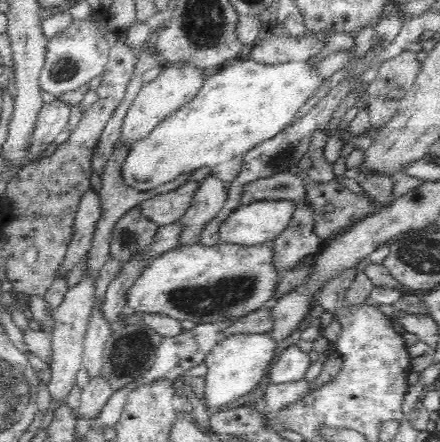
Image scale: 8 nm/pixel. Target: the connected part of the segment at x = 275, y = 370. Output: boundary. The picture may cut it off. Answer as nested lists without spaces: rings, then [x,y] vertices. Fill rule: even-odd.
[[[292,342],[278,355],[277,361],[267,371],[270,383],[289,383],[303,379],[311,364],[307,352]]]

